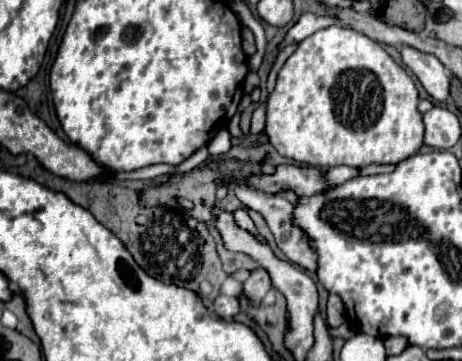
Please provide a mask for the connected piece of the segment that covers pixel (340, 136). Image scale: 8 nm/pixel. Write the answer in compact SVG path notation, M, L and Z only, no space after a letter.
M333 24L303 40L279 70L277 84L267 104L267 128L271 146L287 160L313 166L369 166L397 164L423 146L423 114L417 110L419 94L413 78L369 36Z

